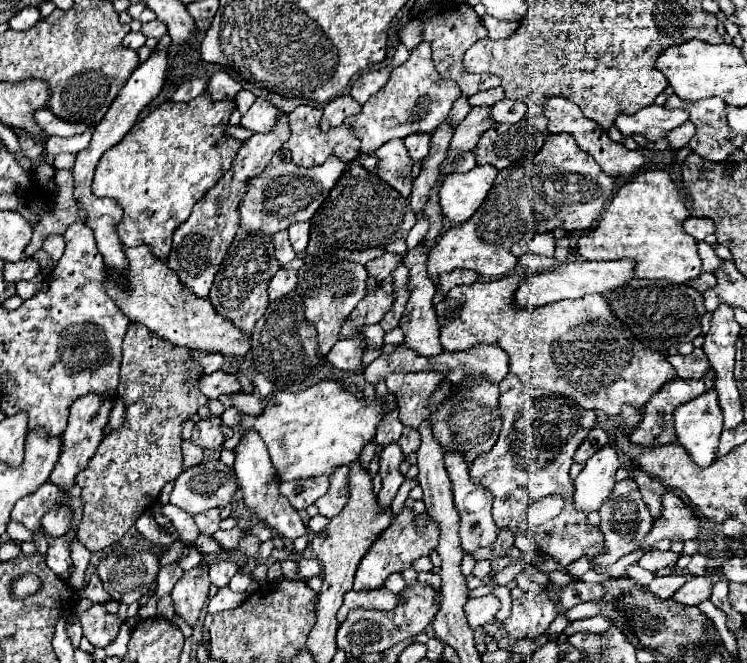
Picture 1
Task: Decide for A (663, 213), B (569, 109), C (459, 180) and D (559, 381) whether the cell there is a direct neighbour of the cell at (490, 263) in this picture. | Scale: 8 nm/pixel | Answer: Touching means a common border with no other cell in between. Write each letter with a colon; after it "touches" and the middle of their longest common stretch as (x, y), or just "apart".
A: touches (593, 227)
B: touches (585, 152)
C: touches (482, 202)
D: touches (503, 275)

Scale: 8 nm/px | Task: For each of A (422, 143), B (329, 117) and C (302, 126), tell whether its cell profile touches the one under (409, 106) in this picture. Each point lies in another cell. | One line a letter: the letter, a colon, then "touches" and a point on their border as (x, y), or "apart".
A: touches (416, 132)
B: touches (353, 114)
C: touches (356, 135)

